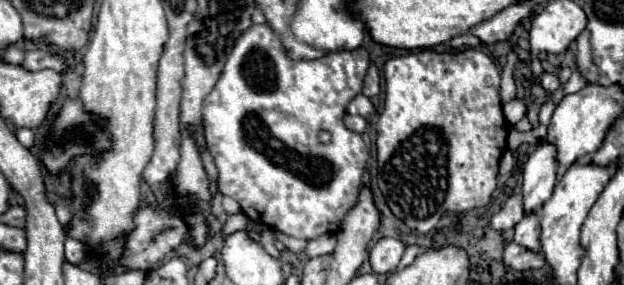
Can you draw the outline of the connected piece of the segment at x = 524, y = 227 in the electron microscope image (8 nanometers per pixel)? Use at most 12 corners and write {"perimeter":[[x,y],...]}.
{"perimeter":[[538,211],[514,227],[514,241],[538,251]]}

